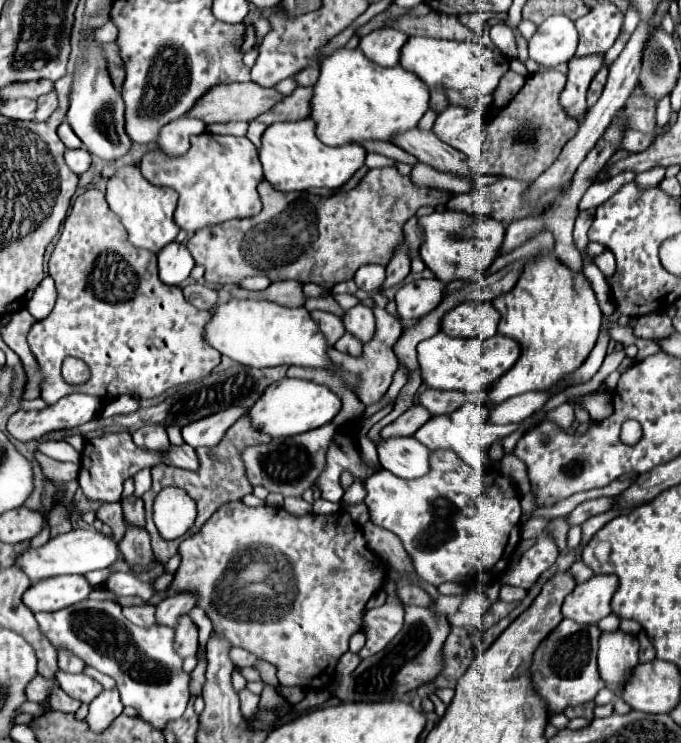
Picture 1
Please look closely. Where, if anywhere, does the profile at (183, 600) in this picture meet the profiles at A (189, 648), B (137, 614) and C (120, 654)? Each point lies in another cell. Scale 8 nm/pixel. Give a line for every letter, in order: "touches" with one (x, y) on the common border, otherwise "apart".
A: touches (180, 617)
B: touches (155, 615)
C: touches (165, 624)

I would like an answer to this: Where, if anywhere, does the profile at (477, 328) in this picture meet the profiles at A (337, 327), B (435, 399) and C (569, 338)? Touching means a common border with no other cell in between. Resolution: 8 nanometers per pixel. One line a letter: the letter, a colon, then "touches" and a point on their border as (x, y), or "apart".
A: apart
B: apart
C: touches (499, 314)

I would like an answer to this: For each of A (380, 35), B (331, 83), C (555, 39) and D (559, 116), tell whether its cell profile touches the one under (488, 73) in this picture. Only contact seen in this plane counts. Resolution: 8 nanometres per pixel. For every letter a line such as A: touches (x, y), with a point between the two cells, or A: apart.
A: touches (401, 49)
B: touches (416, 75)
C: apart
D: touches (499, 81)

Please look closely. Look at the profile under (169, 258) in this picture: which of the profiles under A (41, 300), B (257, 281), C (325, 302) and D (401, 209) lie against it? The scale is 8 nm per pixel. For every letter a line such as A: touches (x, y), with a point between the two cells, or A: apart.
A: apart
B: apart
C: apart
D: touches (190, 252)

